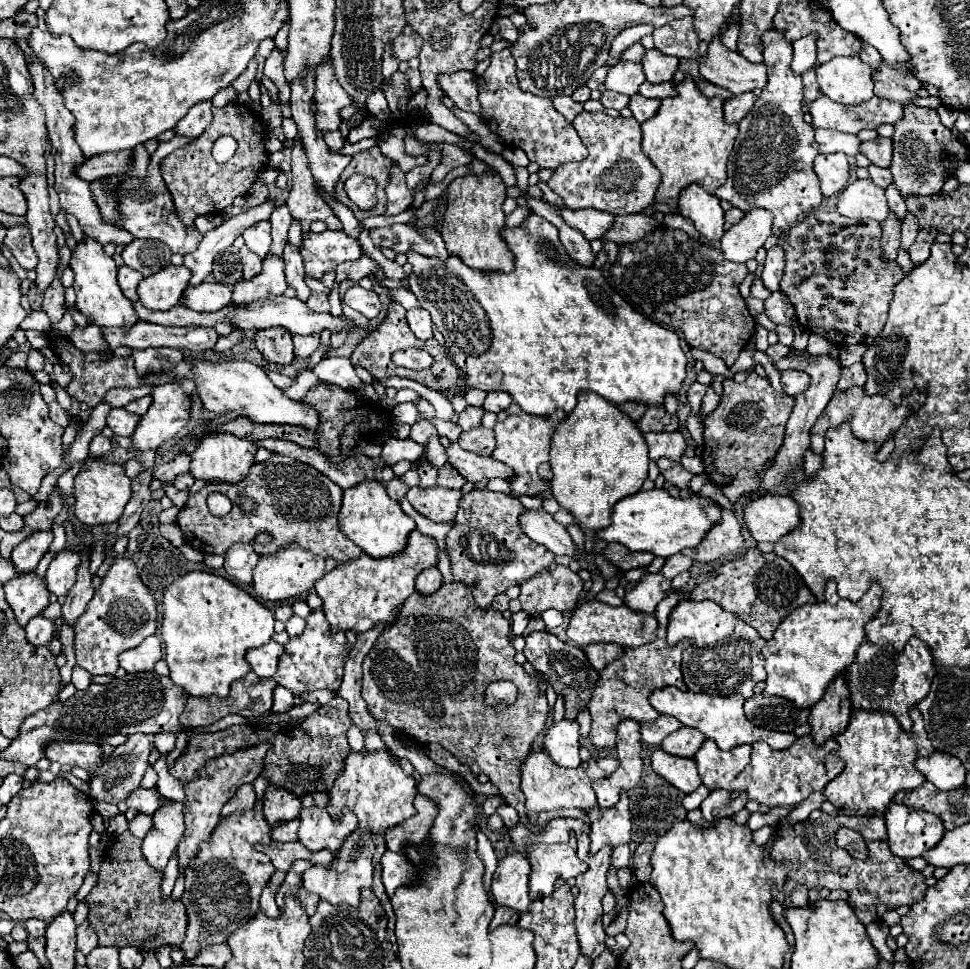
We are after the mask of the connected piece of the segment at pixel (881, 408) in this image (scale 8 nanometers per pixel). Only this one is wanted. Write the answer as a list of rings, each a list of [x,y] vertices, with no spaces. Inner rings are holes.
[[[850,387],[846,391],[836,391],[836,395],[830,399],[828,407],[824,409],[824,413],[818,417],[818,421],[814,423],[814,427],[810,429],[810,439],[812,439],[812,451],[822,453],[824,451],[824,435],[828,429],[844,423],[846,419],[852,423],[852,433],[856,437],[860,437],[862,441],[872,441],[878,447],[882,447],[882,443],[886,441],[888,435],[892,435],[894,431],[898,431],[898,427],[902,425],[902,415],[906,413],[904,405],[894,405],[890,399],[884,399],[884,395],[868,395],[864,391],[864,387]]]

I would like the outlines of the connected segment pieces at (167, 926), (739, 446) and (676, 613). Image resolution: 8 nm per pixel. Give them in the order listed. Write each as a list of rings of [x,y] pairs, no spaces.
[[[130,831],[112,837],[100,867],[100,881],[86,897],[90,905],[88,921],[98,933],[100,945],[136,947],[140,951],[158,951],[160,947],[180,947],[186,933],[186,907],[180,899],[162,897],[162,873],[148,867],[140,851],[142,839]]]
[[[750,373],[744,383],[726,379],[718,407],[704,419],[704,473],[716,485],[730,483],[740,469],[762,471],[766,461],[776,455],[784,439],[784,427],[794,407],[794,397],[780,395],[768,379]]]
[[[682,601],[670,615],[668,623],[668,639],[684,639],[690,637],[694,643],[684,651],[682,673],[684,683],[694,693],[708,695],[732,695],[740,693],[746,699],[754,693],[754,685],[766,679],[764,659],[760,649],[764,647],[764,639],[748,627],[738,615],[724,611],[714,601]]]

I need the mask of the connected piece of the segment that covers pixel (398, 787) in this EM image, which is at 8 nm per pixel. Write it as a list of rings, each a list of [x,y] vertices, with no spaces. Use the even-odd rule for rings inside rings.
[[[388,749],[380,751],[350,751],[344,759],[344,767],[340,771],[340,777],[334,781],[332,789],[328,791],[330,803],[328,813],[334,819],[340,819],[342,807],[348,805],[354,809],[360,827],[370,827],[372,833],[378,837],[384,833],[386,827],[398,825],[404,819],[416,815],[414,809],[414,797],[416,797],[416,781],[406,775],[400,767],[400,763],[390,755]]]

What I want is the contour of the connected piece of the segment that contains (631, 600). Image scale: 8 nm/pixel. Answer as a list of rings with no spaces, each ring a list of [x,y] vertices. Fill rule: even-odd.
[[[646,573],[630,591],[626,591],[624,603],[634,611],[654,613],[656,605],[664,599],[664,587],[666,591],[672,587],[670,579],[666,579],[662,573]]]

